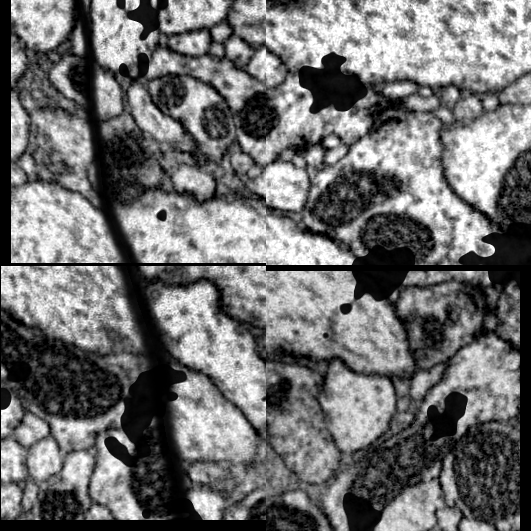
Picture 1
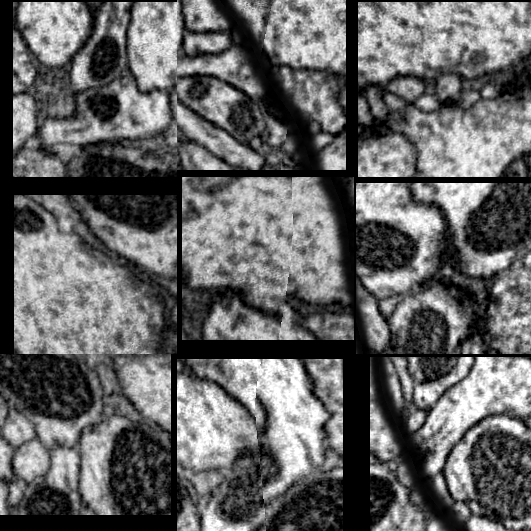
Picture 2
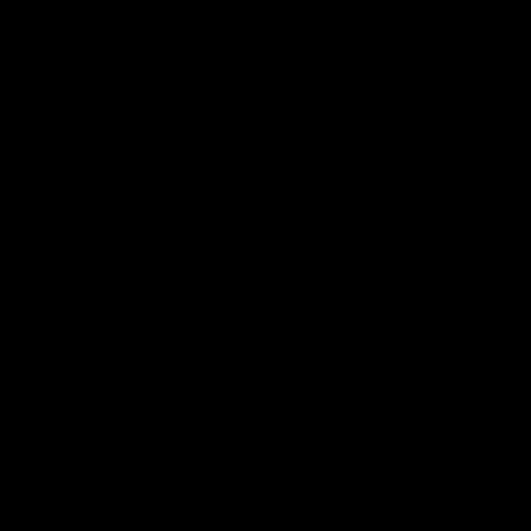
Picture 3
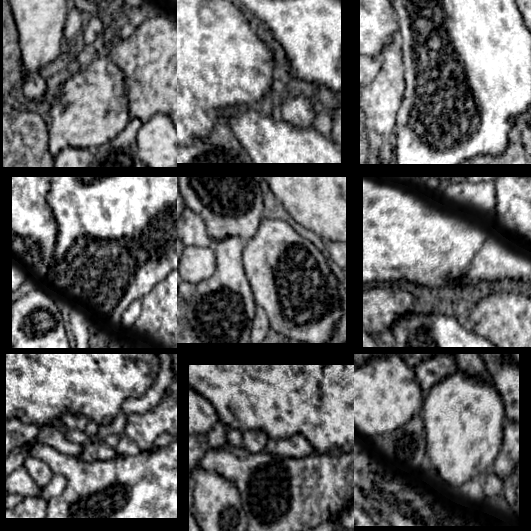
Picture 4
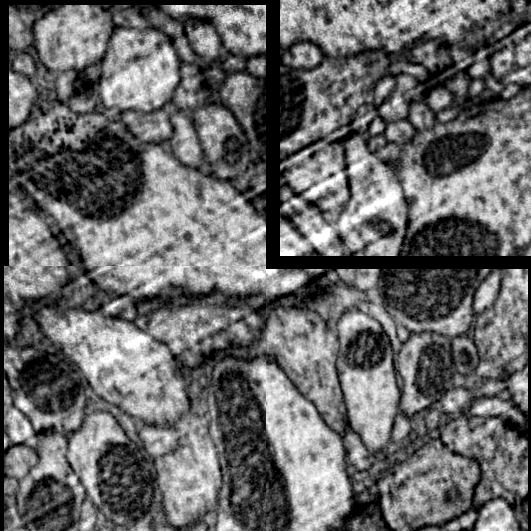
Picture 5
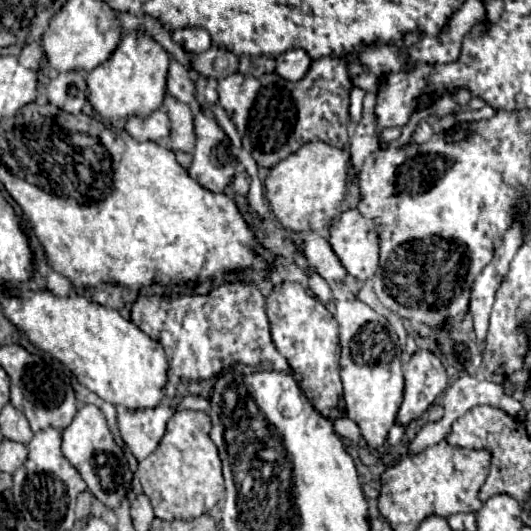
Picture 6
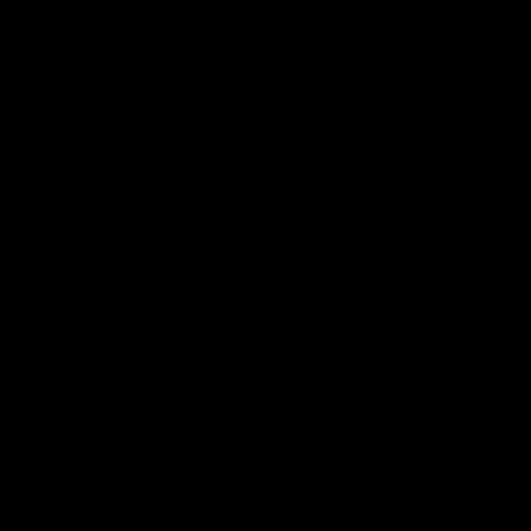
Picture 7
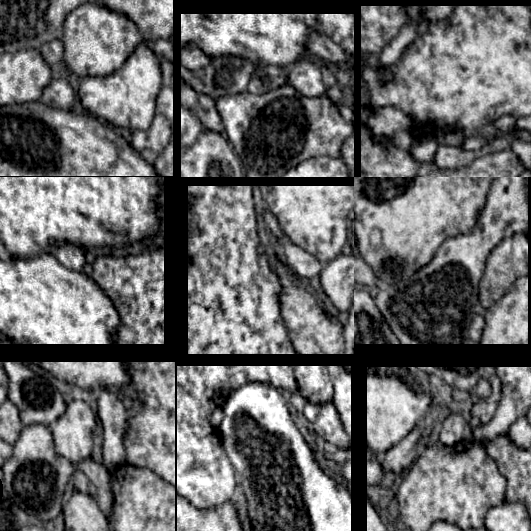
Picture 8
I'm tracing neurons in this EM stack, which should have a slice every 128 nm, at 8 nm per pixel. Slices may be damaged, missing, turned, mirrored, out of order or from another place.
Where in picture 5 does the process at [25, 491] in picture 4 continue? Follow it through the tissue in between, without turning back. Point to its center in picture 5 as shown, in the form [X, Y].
[407, 91]

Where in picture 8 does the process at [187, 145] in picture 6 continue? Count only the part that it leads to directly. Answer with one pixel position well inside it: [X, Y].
[185, 125]

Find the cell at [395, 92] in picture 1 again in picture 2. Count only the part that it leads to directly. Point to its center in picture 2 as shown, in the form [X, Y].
[411, 88]

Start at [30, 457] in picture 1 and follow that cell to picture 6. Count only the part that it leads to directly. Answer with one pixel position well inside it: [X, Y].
[9, 456]

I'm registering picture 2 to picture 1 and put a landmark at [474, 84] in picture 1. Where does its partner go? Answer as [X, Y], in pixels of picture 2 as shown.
[474, 81]

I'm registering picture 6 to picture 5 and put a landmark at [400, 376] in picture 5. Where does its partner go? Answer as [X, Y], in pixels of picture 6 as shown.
[403, 373]

